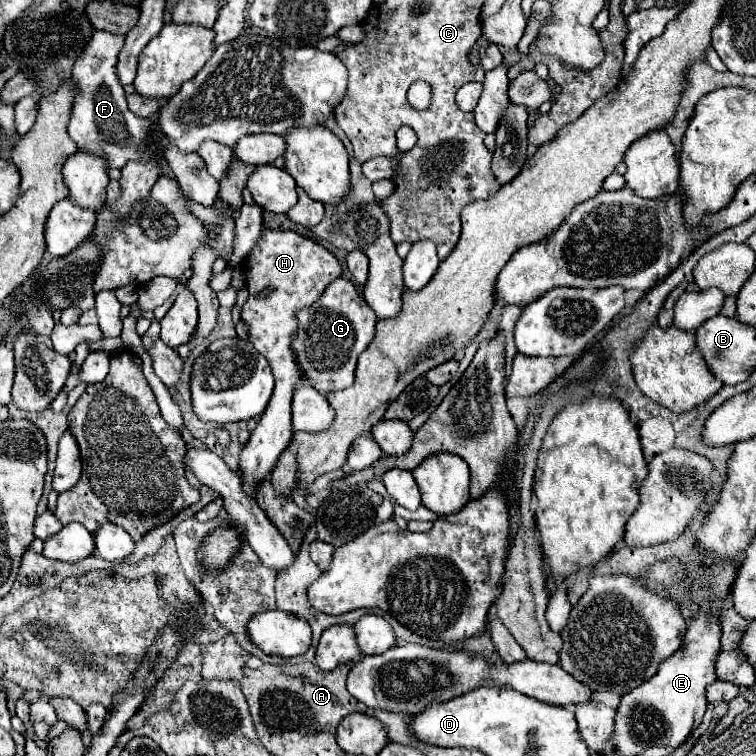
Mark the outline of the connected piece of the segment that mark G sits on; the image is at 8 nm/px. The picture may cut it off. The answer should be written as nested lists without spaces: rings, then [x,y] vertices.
[[[338,277],[326,287],[326,293],[322,293],[318,301],[300,309],[296,319],[298,329],[292,339],[292,351],[306,381],[322,395],[350,387],[354,383],[358,355],[370,345],[376,325],[374,311],[360,297],[354,283]]]

